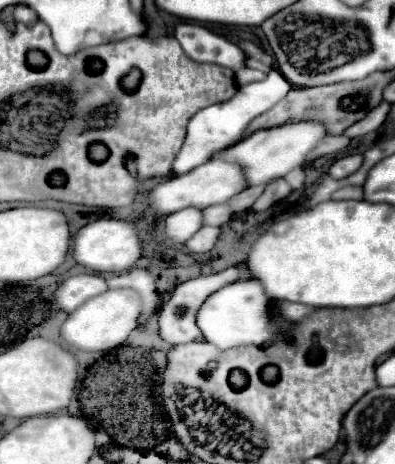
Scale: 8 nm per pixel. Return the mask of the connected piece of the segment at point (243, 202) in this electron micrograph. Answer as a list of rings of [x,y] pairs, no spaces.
[[[261,184],[261,186],[251,186],[251,188],[247,188],[247,192],[239,194],[235,200],[231,200],[231,206],[235,208],[235,212],[245,212],[245,210],[249,210],[249,208],[253,206],[253,202],[263,194],[263,190],[265,190],[265,184]]]

